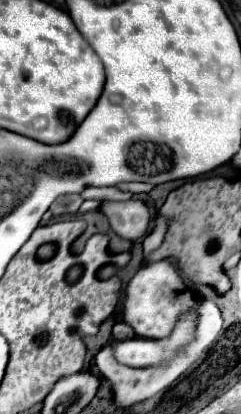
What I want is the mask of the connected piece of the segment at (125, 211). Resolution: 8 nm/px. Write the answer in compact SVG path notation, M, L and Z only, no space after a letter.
M102 201L100 211L120 237L142 237L148 229L150 213L144 201Z

